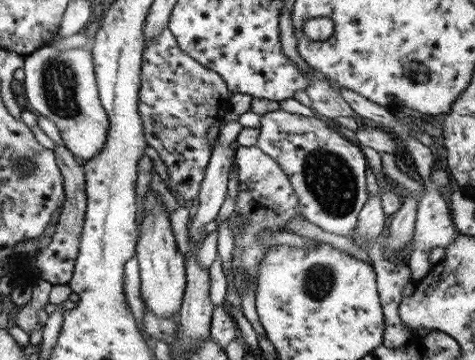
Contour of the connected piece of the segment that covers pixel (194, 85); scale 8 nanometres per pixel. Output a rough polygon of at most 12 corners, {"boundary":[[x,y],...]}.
{"boundary":[[167,26],[145,42],[137,110],[170,194],[197,195],[229,112],[219,74]]}

